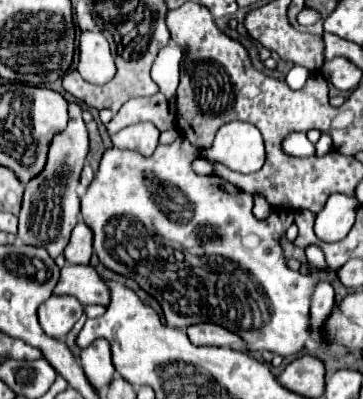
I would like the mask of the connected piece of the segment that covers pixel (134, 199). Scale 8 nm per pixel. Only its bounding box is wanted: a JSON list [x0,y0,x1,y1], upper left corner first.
[82,137,316,357]

